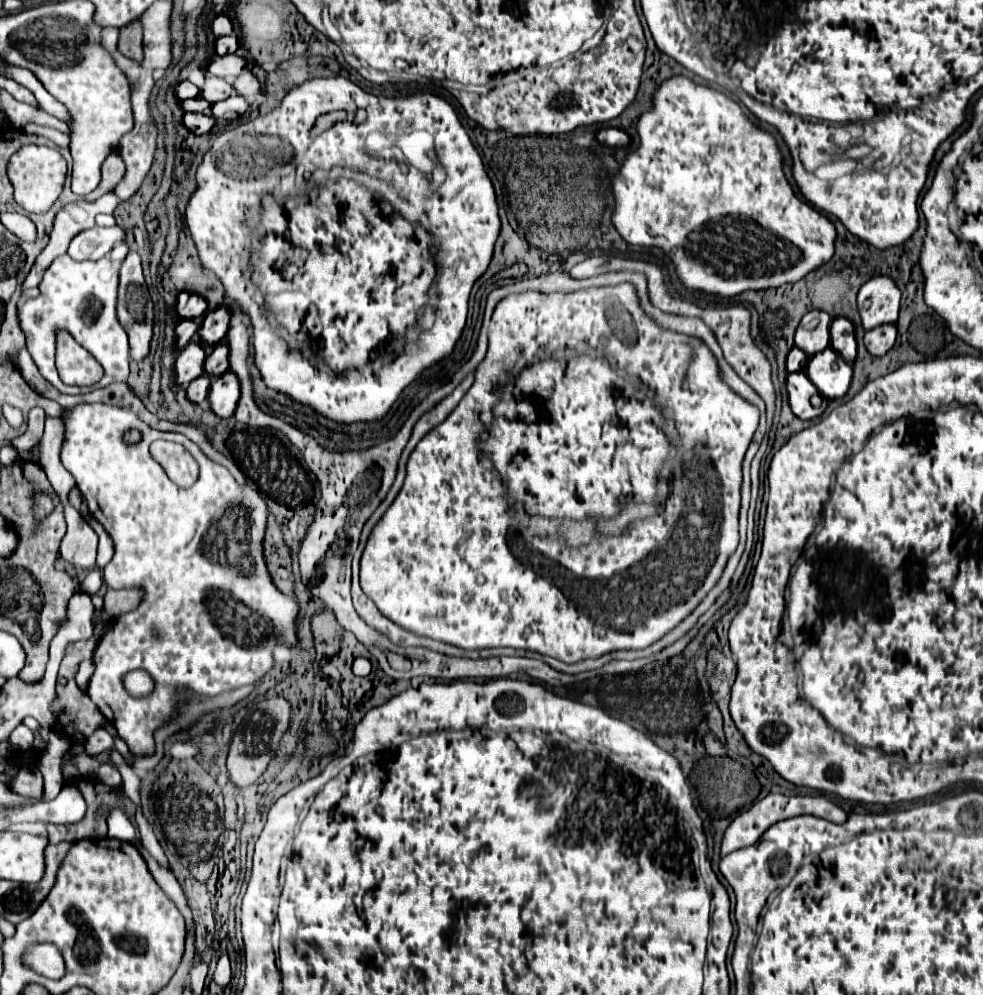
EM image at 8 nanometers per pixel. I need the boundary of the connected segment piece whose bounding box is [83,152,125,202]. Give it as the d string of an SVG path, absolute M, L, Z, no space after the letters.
M117 152L109 154L109 158L107 158L107 160L103 162L103 166L101 166L101 182L99 182L99 186L97 186L91 194L87 194L83 200L95 202L95 200L101 198L105 192L113 190L113 188L119 184L119 180L123 178L123 174L125 174L125 166L123 166L123 160L119 158L119 154L117 154Z

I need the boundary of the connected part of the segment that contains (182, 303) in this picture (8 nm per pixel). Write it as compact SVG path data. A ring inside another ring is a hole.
M181 292L177 298L179 318L199 318L207 312L207 300L195 292Z

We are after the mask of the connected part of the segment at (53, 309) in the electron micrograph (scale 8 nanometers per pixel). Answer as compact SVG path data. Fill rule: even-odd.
M67 254L57 258L45 272L39 288L41 296L33 300L25 300L19 306L21 328L27 338L27 350L41 372L41 376L51 382L63 394L87 394L97 388L105 388L111 382L125 382L129 376L129 342L123 326L117 320L115 304L117 304L117 284L119 284L119 268L109 260L101 258L95 262L75 262ZM91 308L93 314L89 314ZM51 326L67 326L73 338L85 346L85 350L103 366L103 378L89 386L67 386L61 382L55 362L51 358Z

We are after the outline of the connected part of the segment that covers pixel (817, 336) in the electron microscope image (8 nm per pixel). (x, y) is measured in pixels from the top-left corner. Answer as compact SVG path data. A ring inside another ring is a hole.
M811 310L803 316L797 332L795 332L795 344L807 352L807 356L813 356L825 346L829 346L829 326L831 316L823 310Z

